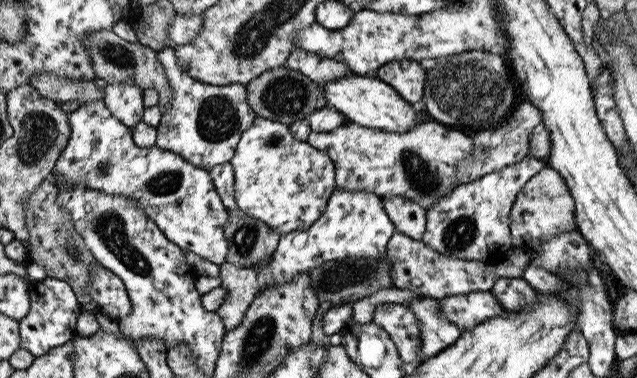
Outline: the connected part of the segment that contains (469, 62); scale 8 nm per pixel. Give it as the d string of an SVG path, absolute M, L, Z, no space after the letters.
M463 51L463 53L435 59L433 67L425 71L423 101L427 103L425 113L431 115L435 123L441 123L445 127L459 125L463 129L473 129L473 131L477 129L491 131L491 129L497 129L501 123L505 123L513 115L519 101L523 99L521 99L521 85L517 83L513 69L507 65L503 55L495 55L491 51Z

